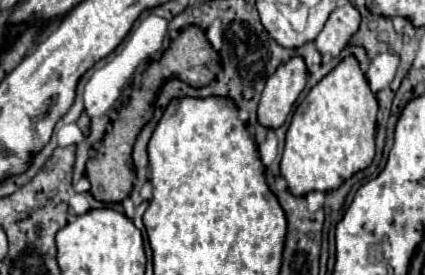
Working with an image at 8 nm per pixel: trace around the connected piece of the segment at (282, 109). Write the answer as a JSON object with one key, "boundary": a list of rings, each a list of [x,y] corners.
{"boundary":[[[298,55],[288,59],[266,81],[258,105],[258,121],[264,127],[280,127],[292,111],[292,105],[296,103],[298,95],[306,87],[306,81],[308,71],[304,59]]]}

